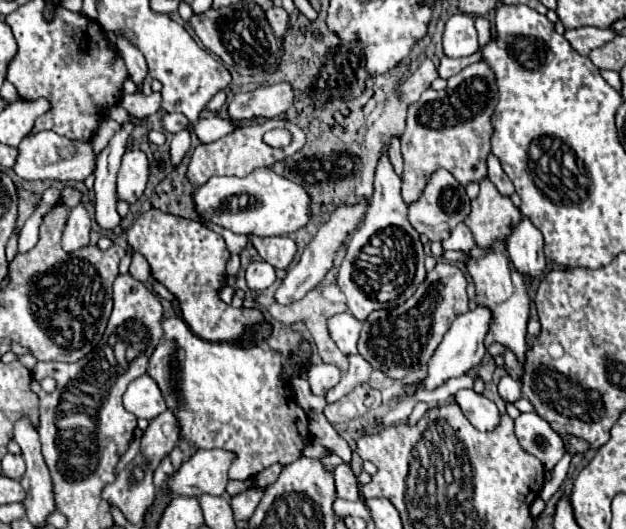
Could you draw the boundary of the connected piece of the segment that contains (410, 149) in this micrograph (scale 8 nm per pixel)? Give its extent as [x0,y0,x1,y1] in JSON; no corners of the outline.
[401,63,497,203]

